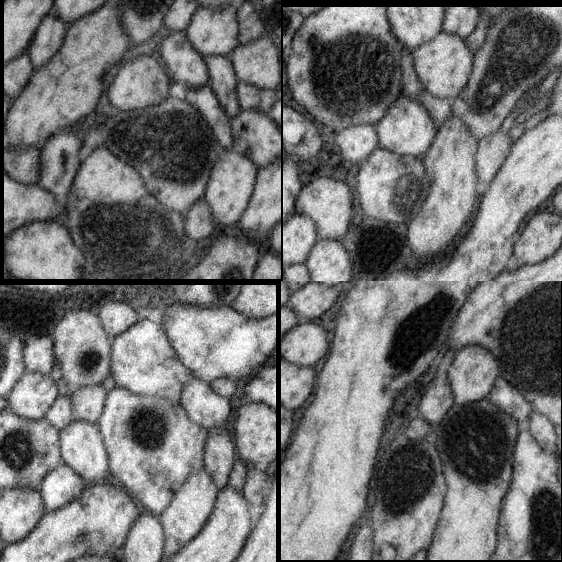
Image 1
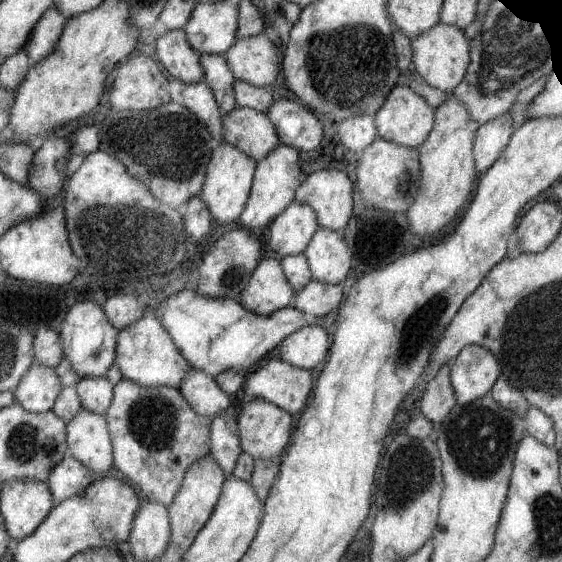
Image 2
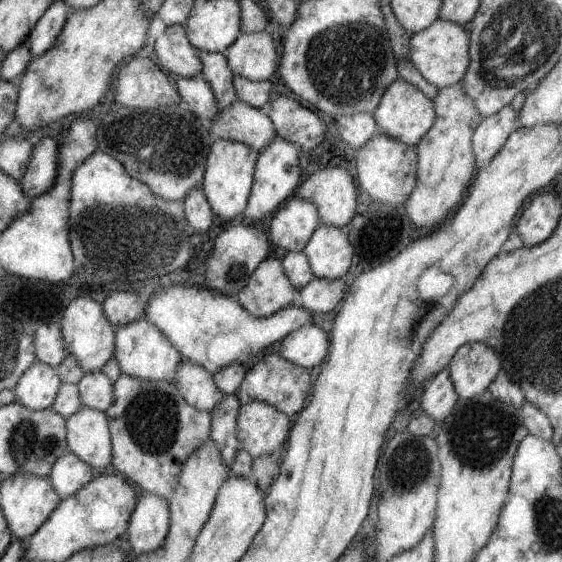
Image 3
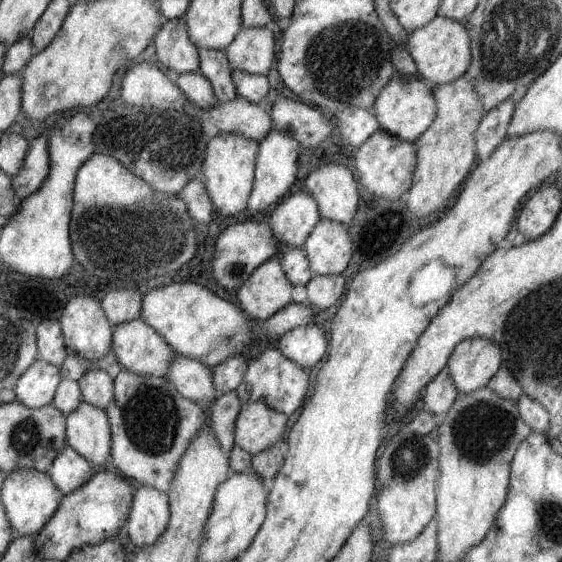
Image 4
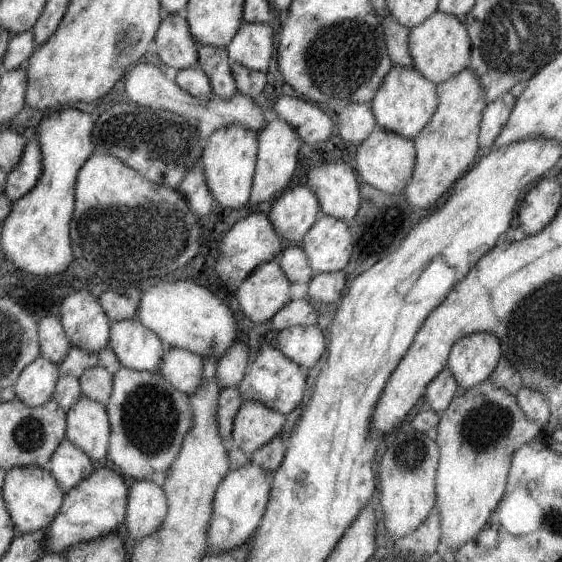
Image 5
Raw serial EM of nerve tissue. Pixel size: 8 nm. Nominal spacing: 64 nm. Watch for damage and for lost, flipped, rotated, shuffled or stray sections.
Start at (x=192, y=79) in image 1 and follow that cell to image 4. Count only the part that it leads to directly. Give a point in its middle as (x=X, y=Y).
(x=172, y=45)

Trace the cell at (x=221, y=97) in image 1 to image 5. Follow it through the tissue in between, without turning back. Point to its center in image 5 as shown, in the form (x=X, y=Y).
(x=213, y=61)

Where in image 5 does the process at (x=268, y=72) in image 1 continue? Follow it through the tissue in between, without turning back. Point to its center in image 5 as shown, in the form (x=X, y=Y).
(x=251, y=48)

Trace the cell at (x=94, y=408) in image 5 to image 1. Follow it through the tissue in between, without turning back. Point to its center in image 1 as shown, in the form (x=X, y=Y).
(x=82, y=450)

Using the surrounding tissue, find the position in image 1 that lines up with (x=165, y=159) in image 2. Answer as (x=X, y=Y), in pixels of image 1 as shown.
(x=169, y=157)

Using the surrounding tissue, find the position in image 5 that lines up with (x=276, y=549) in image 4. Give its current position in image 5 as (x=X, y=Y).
(x=276, y=549)

